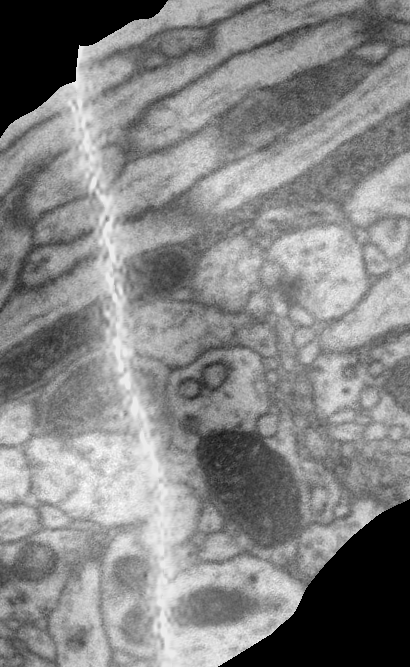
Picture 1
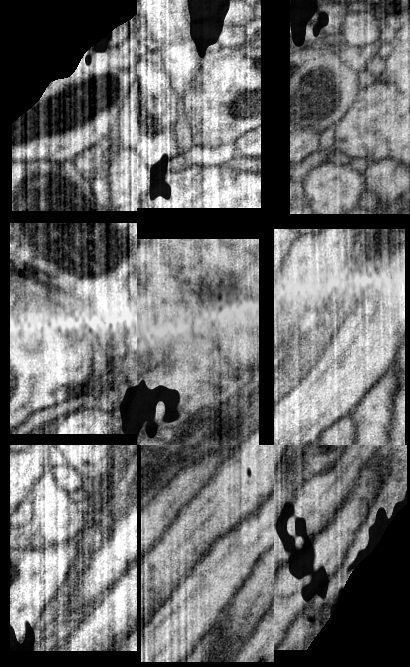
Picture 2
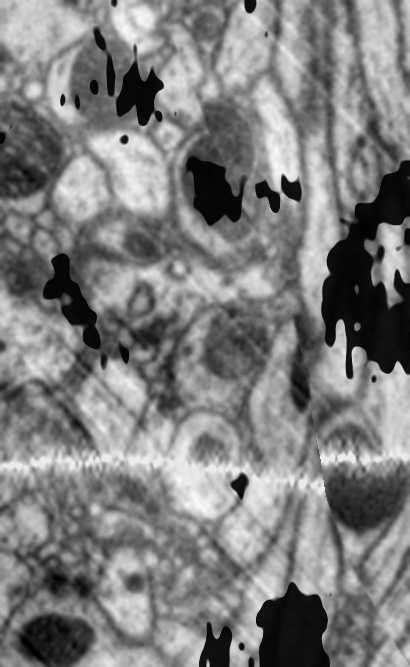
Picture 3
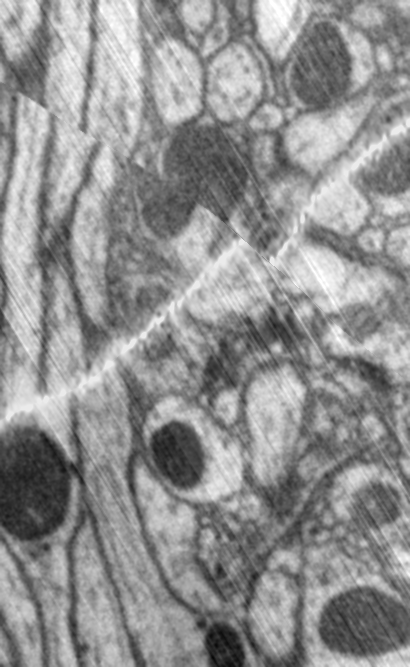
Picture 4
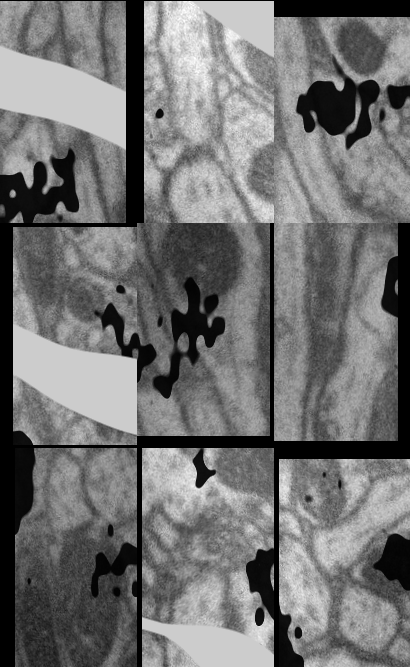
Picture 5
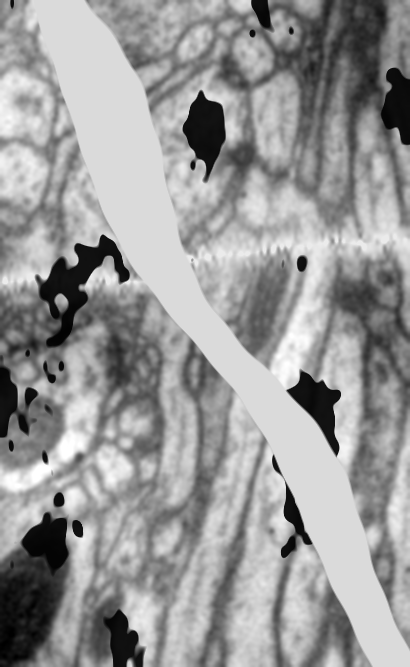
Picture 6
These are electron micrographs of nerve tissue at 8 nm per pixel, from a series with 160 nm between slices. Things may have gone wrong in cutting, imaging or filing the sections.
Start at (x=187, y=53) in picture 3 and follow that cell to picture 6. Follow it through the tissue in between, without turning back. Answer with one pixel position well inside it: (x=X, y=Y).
(x=251, y=54)

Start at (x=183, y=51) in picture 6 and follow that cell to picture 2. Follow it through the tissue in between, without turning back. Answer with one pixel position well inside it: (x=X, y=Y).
(x=294, y=146)

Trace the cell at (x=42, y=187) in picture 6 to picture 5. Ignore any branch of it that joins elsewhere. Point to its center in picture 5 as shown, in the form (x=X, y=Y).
(x=368, y=622)

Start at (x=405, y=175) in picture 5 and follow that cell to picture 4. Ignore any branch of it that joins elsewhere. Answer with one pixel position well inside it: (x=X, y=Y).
(x=171, y=527)

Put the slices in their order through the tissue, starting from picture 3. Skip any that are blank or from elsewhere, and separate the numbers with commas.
3, 4, 5, 1, 2, 6

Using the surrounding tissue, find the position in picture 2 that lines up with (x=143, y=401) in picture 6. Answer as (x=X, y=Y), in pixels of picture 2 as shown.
(x=90, y=424)

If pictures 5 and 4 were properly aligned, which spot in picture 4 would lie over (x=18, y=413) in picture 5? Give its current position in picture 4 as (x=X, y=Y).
(x=100, y=400)

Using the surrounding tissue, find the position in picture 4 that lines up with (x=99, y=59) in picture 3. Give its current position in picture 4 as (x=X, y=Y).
(x=327, y=49)

